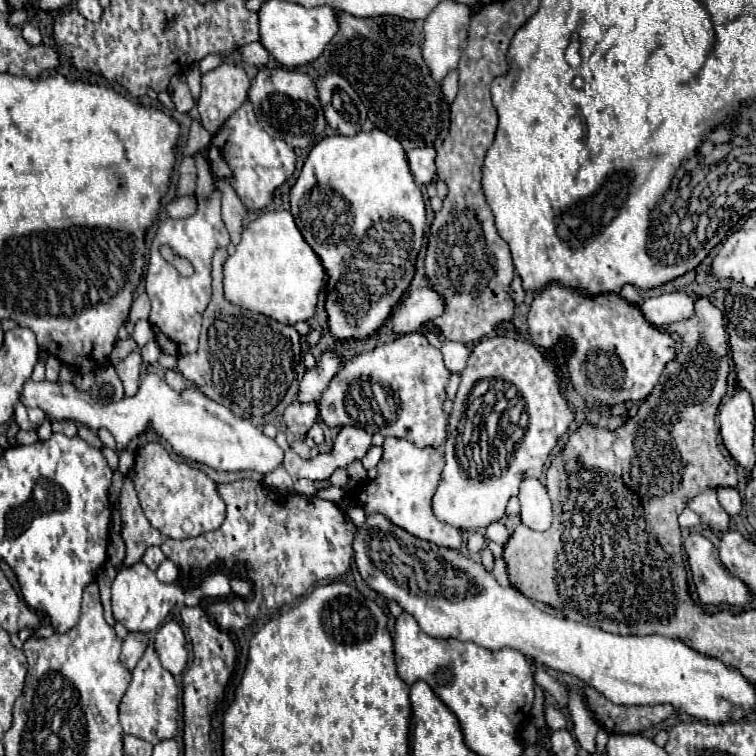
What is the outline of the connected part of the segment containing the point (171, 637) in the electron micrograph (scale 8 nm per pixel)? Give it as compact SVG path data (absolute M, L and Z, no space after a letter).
M166 621L154 639L154 649L160 657L160 663L164 669L168 669L172 675L180 675L188 663L188 651L186 651L186 637L182 627L176 621Z

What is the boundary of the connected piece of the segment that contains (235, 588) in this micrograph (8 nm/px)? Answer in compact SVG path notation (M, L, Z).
M228 577L230 579L230 587L232 587L232 593L238 595L238 597L244 597L248 599L252 595L252 585L248 579L242 579L242 577Z

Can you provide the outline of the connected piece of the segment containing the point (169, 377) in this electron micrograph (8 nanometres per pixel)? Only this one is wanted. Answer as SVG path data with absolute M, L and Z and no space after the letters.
M166 371L164 379L166 379L166 381L168 381L168 385L170 385L172 389L176 389L176 391L186 389L186 381L184 381L184 377L182 377L180 373L176 373L176 371Z

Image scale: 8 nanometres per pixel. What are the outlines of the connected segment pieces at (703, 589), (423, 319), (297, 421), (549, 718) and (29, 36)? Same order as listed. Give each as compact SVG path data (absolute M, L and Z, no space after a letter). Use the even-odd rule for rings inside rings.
M692 531L688 535L688 539L684 541L684 549L688 553L688 561L690 561L690 569L692 569L692 579L696 585L696 593L700 603L704 605L732 605L732 607L744 607L752 601L752 593L750 589L732 573L728 573L728 569L720 563L718 557L718 549L698 531Z
M422 287L422 289L410 291L410 295L406 295L394 307L390 315L390 329L398 335L418 331L430 319L442 315L442 311L444 311L444 305L432 289Z
M292 401L284 411L284 421L286 421L288 429L298 437L304 437L304 433L316 421L316 417L318 417L316 403L300 405L300 401Z
M546 705L544 707L544 715L546 715L546 723L548 723L548 729L550 731L562 729L568 723L566 721L566 713L560 707L556 707L556 705Z
M24 23L22 25L22 37L30 43L30 45L38 45L40 43L40 31L34 23Z

